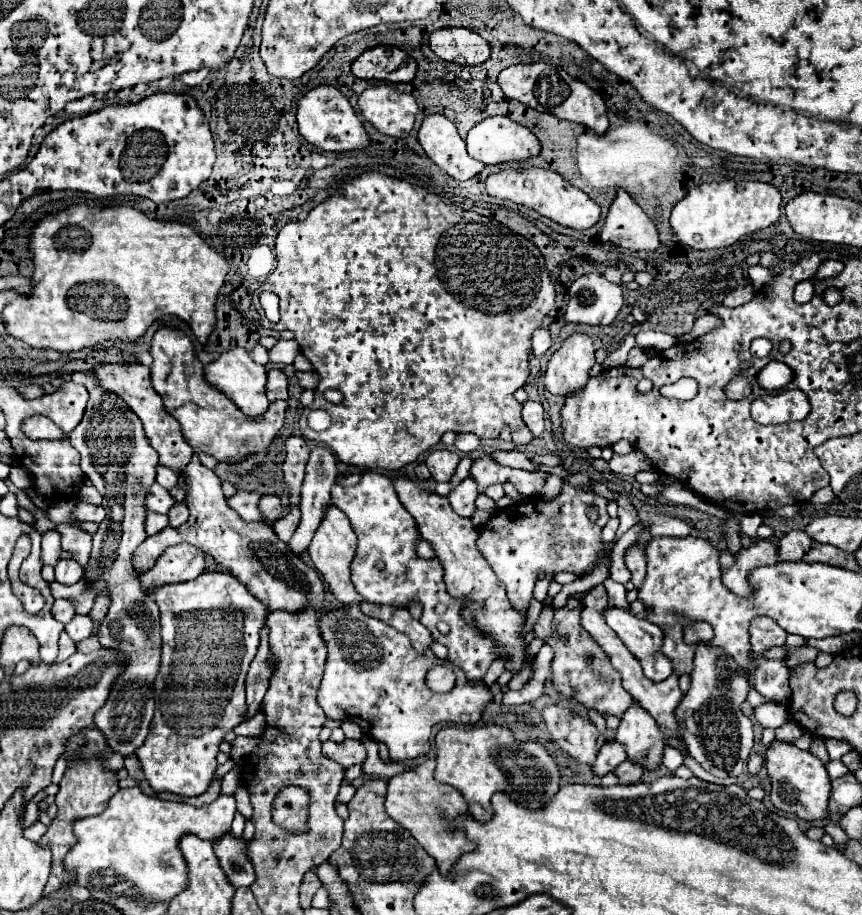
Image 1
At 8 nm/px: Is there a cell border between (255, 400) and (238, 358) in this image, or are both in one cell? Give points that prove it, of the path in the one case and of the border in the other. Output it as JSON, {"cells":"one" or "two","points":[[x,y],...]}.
{"cells":"one","points":[[239,380]]}

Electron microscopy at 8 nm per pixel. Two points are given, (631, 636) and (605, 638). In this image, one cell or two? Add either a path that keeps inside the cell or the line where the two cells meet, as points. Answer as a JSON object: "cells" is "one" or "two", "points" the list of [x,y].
{"cells":"two","points":[[605,617],[606,624],[616,632],[624,646],[638,660],[644,671],[644,676],[648,680],[655,683],[664,682],[672,674]]}

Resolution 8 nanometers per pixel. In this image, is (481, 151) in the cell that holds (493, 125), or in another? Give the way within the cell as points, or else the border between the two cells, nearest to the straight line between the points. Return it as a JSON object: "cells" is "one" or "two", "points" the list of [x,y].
{"cells":"one","points":[[487,145]]}

